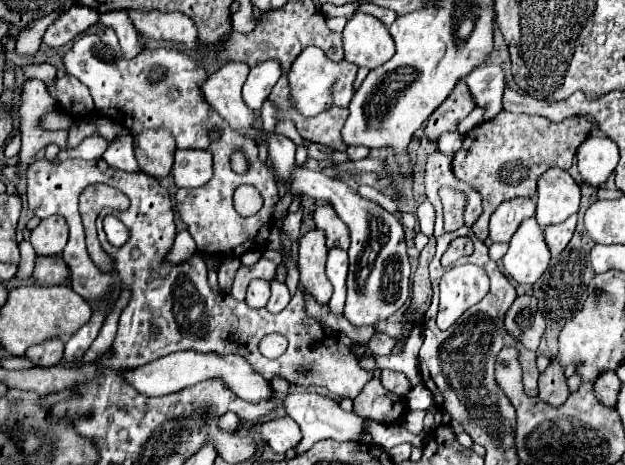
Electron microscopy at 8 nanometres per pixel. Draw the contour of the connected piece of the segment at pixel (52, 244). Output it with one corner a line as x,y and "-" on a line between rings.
52,215
40,221
30,233
30,243
38,255
58,255
68,243
68,225
60,215

